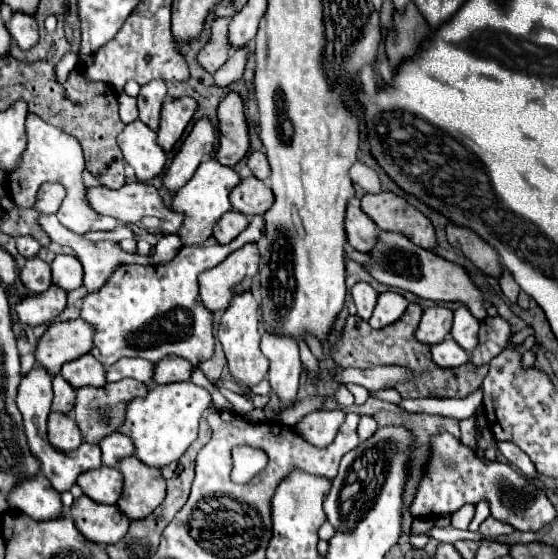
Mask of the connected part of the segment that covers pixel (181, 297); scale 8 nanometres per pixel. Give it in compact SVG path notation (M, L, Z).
M255 215L252 224L230 244L182 246L166 264L122 264L98 292L86 294L82 304L80 318L96 328L94 346L102 352L100 362L110 366L124 356L140 356L158 362L170 354L188 360L192 366L208 360L214 354L214 314L200 300L198 276L220 264L246 242L258 242L264 236L264 218Z

